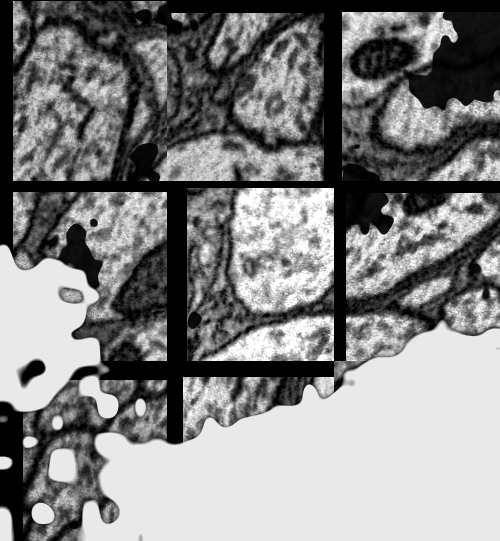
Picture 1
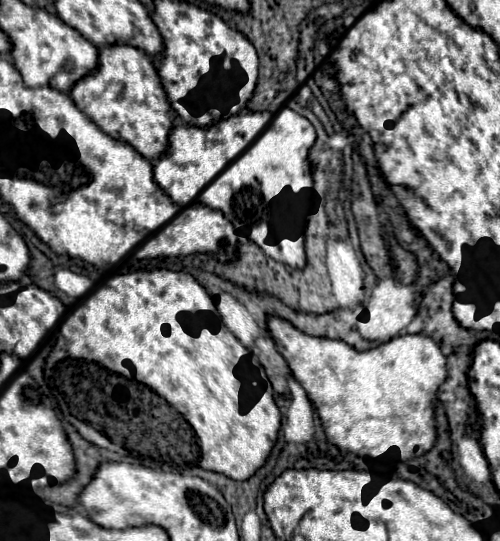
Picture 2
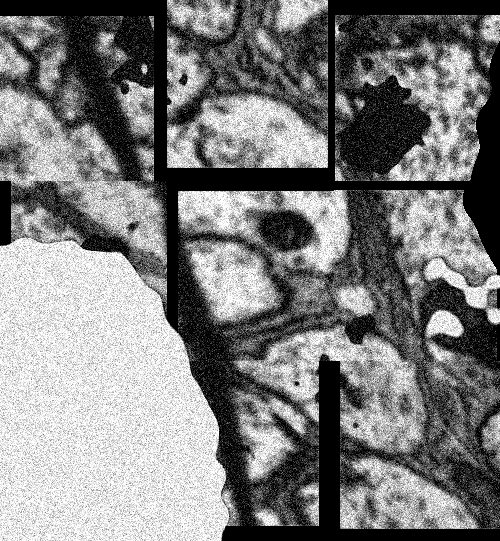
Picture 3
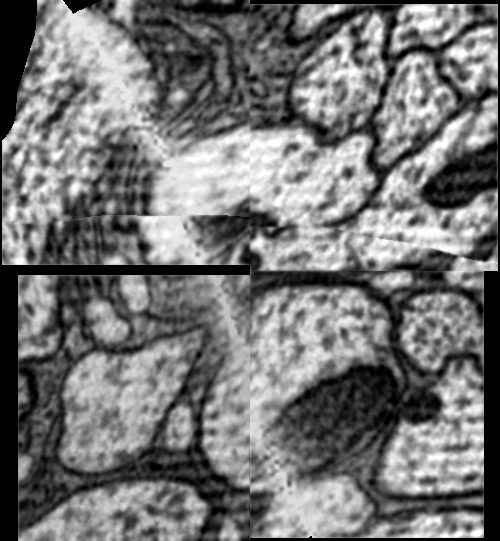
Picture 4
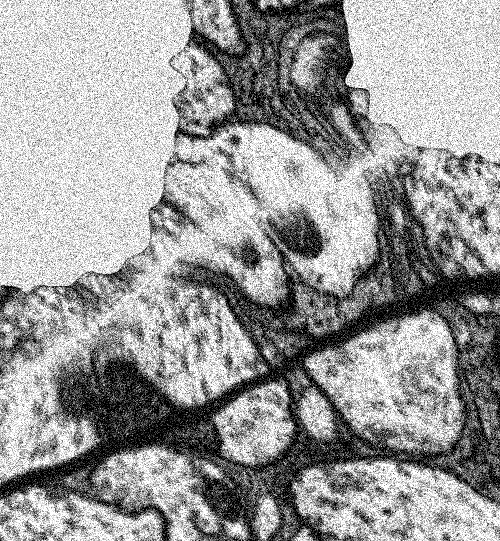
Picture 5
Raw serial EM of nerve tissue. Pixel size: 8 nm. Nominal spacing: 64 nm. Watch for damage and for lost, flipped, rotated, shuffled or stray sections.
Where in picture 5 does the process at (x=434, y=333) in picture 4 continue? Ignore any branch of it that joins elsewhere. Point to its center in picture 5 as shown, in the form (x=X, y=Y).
(x=45, y=308)

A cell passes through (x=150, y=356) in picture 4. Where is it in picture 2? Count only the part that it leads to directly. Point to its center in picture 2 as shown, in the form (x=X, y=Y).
(x=378, y=397)

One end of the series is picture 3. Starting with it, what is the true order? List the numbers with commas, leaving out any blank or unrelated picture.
3, 1, 5, 4, 2

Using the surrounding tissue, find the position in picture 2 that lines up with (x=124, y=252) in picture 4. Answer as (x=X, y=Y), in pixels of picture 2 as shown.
(x=335, y=252)

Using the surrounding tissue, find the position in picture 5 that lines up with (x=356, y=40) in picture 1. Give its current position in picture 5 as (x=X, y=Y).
(x=321, y=220)

